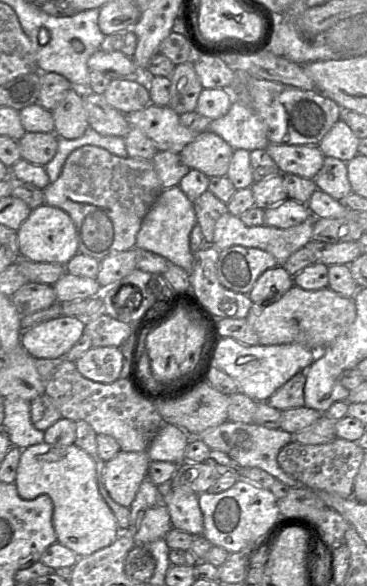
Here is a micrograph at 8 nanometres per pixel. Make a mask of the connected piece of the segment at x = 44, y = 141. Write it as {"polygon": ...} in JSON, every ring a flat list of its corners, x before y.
{"polygon":[[26,132,18,141,21,159,35,165,47,165,57,152,58,139,54,132]]}

